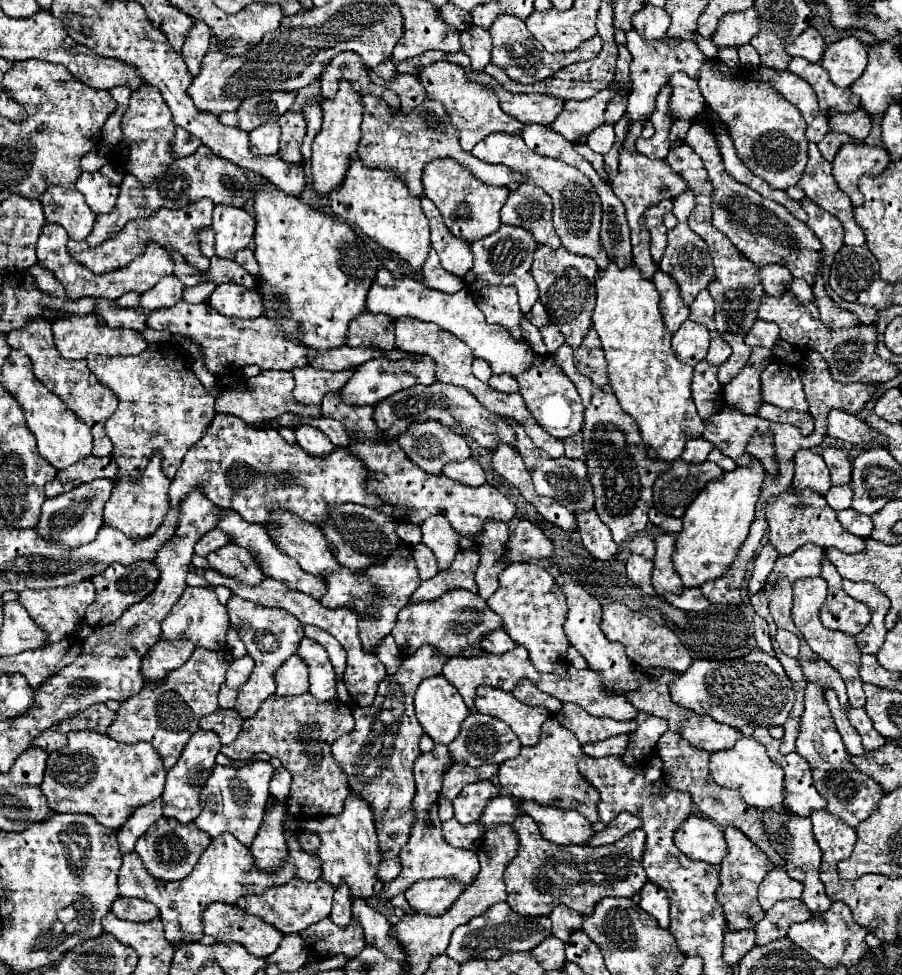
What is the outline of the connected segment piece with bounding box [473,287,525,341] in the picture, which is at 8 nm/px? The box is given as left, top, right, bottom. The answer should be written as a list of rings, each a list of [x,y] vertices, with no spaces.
[[[483,287],[473,293],[473,301],[483,311],[487,323],[495,323],[505,327],[513,339],[525,341],[521,333],[523,313],[517,303],[517,291],[513,287]]]

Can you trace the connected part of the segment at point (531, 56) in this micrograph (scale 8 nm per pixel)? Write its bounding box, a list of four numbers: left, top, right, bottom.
[489,15,601,83]

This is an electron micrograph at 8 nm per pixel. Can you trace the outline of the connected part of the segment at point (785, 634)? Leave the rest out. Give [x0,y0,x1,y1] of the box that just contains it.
[775,631,799,655]

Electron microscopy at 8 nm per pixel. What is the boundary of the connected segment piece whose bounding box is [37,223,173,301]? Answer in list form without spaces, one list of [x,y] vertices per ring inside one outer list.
[[[47,223],[43,227],[39,241],[37,241],[37,259],[65,287],[65,295],[67,295],[69,301],[71,299],[77,301],[77,299],[83,299],[83,297],[117,299],[117,297],[121,297],[123,293],[129,293],[129,291],[145,293],[151,287],[155,287],[161,281],[161,277],[173,273],[171,255],[163,247],[149,247],[149,251],[145,251],[145,255],[141,255],[141,259],[135,259],[129,267],[125,267],[125,271],[111,271],[109,275],[93,275],[91,271],[85,271],[85,267],[81,267],[81,263],[73,263],[73,259],[69,259],[69,251],[65,247],[67,241],[69,241],[69,236],[63,227]]]

